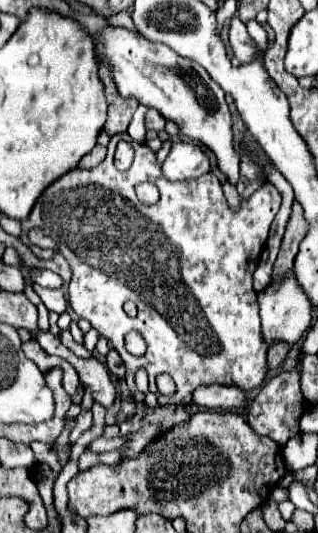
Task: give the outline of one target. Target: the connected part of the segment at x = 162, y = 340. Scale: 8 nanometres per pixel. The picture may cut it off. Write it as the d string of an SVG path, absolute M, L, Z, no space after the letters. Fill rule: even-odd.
M117 134L111 138L107 156L99 166L89 170L75 166L43 190L31 214L21 222L19 240L41 260L51 260L55 250L41 250L39 246L33 246L27 238L27 230L41 228L55 240L59 252L73 270L73 278L69 282L69 304L81 318L89 320L93 328L109 338L112 347L121 354L126 368L125 382L136 402L141 402L145 394L137 390L135 372L145 368L149 374L149 392L157 396L159 404L191 404L191 392L201 384L225 384L251 390L265 378L267 344L261 334L253 272L279 206L281 202L277 188L271 182L265 182L261 190L255 190L247 200L241 200L239 210L231 210L215 174L171 182L163 176L161 162L157 162L155 152L151 152L145 144L135 142L129 134ZM119 140L129 140L129 144L135 148L133 166L125 172L119 172L113 166L115 144ZM143 180L153 182L161 192L159 202L153 206L143 206L135 196L133 186ZM127 300L137 304L139 312L135 318L127 318L123 312L123 304ZM131 330L137 330L147 342L147 352L139 358L125 350L125 336ZM159 374L169 374L173 378L177 388L175 394L159 394L155 386L155 376Z

